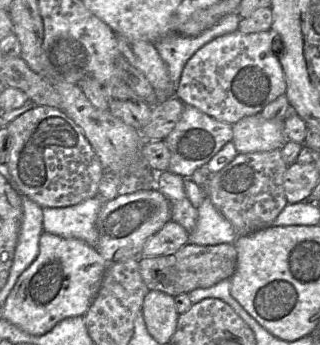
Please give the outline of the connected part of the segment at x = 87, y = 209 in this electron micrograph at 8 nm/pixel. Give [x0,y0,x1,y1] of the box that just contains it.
[42,196,104,248]

